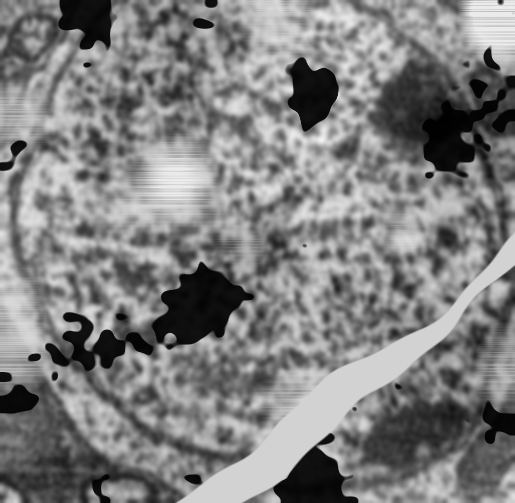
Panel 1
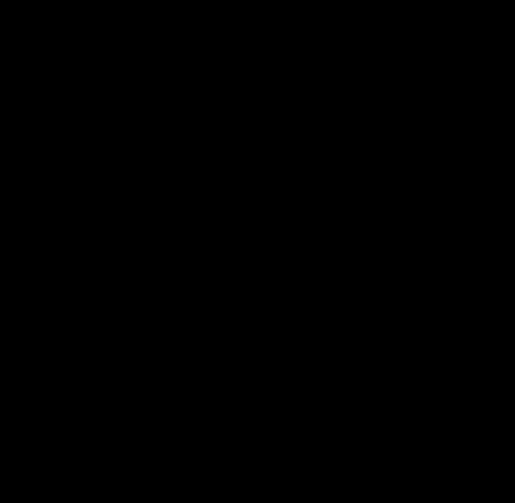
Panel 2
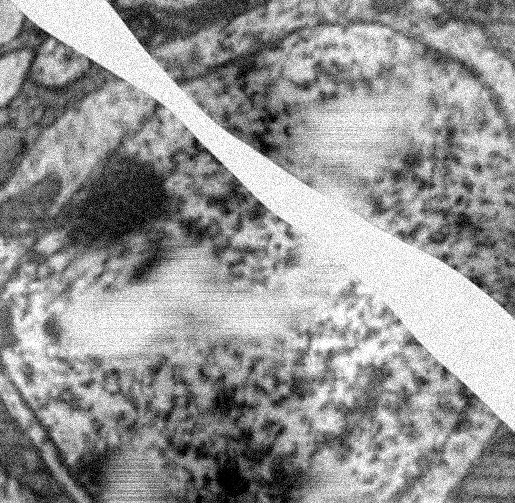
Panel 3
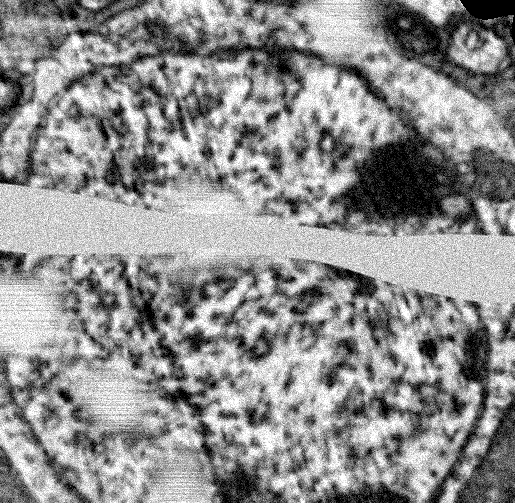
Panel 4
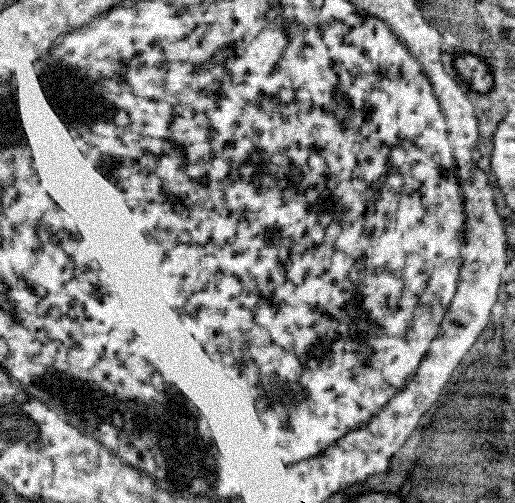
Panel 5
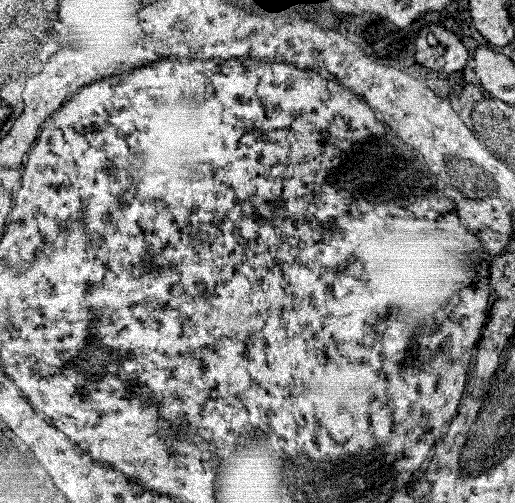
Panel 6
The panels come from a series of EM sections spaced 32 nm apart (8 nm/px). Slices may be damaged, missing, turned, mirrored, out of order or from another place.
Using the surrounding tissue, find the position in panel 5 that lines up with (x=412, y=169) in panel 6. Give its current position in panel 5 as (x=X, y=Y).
(x=6, y=98)

